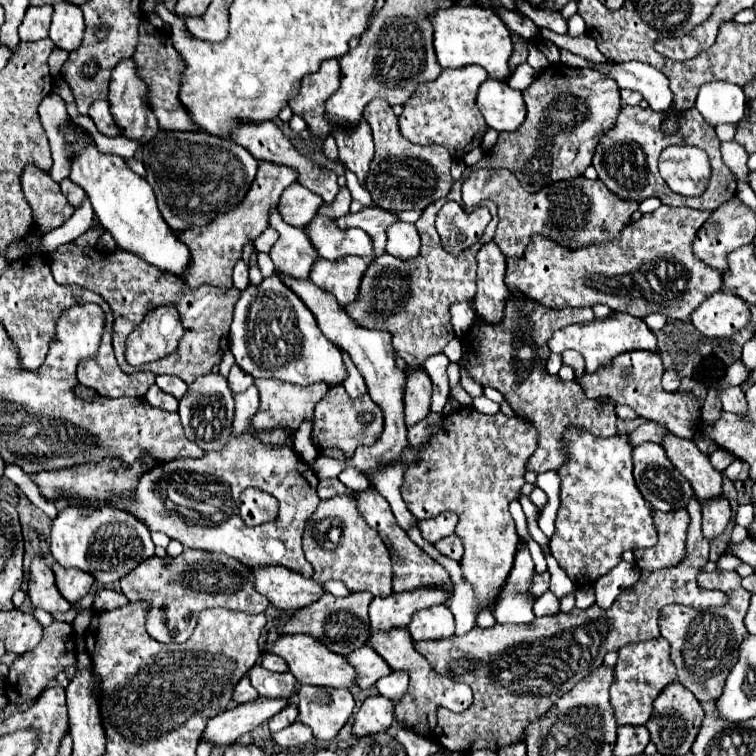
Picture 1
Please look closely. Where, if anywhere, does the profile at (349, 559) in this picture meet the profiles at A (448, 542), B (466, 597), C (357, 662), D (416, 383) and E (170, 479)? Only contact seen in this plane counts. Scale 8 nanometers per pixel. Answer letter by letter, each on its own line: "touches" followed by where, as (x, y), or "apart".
A: apart
B: apart
C: apart
D: apart
E: touches (302, 541)

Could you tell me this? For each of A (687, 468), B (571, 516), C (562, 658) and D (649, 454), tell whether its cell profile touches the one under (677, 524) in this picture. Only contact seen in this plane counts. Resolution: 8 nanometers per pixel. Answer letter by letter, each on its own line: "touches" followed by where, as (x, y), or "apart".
A: apart
B: touches (656, 531)
C: touches (686, 548)
D: touches (669, 511)

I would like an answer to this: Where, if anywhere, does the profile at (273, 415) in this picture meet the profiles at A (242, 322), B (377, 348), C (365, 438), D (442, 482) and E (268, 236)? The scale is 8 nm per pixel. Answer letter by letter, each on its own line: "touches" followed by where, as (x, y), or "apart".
A: touches (293, 383)
B: apart
C: touches (318, 402)
D: apart
E: apart

